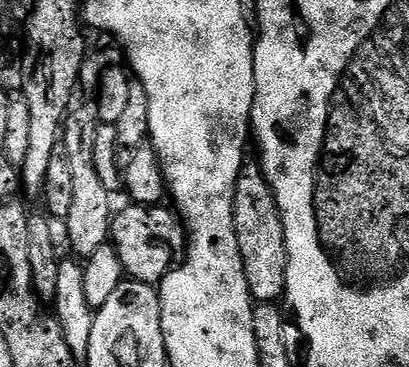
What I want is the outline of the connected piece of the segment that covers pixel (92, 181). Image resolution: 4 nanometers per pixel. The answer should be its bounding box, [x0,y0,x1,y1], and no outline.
[63,101,115,257]

